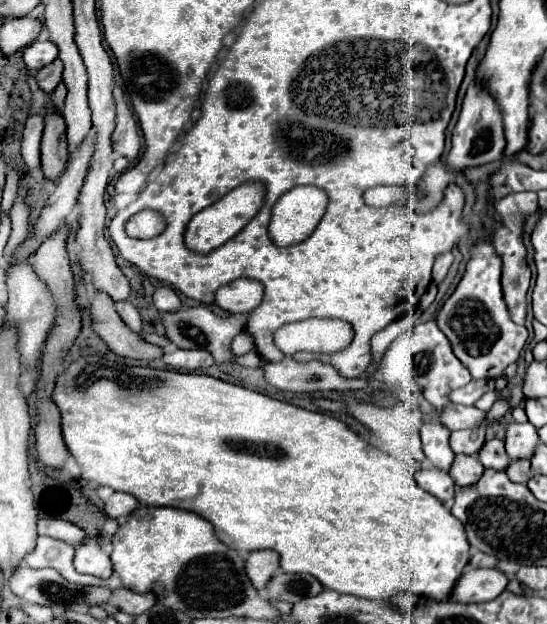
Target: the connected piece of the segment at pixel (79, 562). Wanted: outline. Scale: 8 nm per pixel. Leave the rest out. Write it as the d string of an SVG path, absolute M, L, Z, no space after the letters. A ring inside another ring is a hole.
M86 539L74 557L74 567L78 573L88 573L100 579L110 579L112 577L112 563L110 557L100 551L100 545L96 539Z

